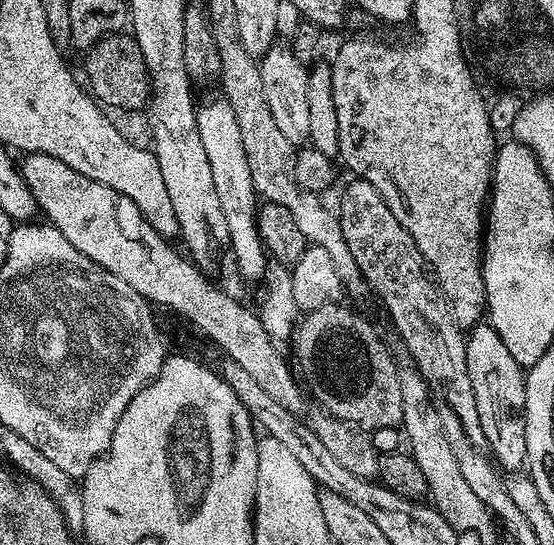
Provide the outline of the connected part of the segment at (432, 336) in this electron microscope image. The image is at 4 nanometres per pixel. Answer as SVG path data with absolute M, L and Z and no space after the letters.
M351 179L351 182L344 187L337 216L341 223L341 231L345 235L345 243L349 243L349 251L353 251L353 259L357 259L357 267L361 267L361 275L367 280L368 290L372 294L376 293L383 300L383 305L387 308L387 313L391 316L391 321L395 324L404 347L411 352L410 360L415 368L427 380L428 385L438 394L441 401L443 396L442 404L444 406L447 404L455 412L454 420L463 428L472 445L482 446L484 440L481 431L481 415L477 415L477 399L473 395L469 367L465 367L465 347L467 346L465 333L452 319L447 301L443 298L438 284L433 280L417 243L413 243L409 231L405 231L405 227L397 223L385 199L381 199L379 192L365 180Z

